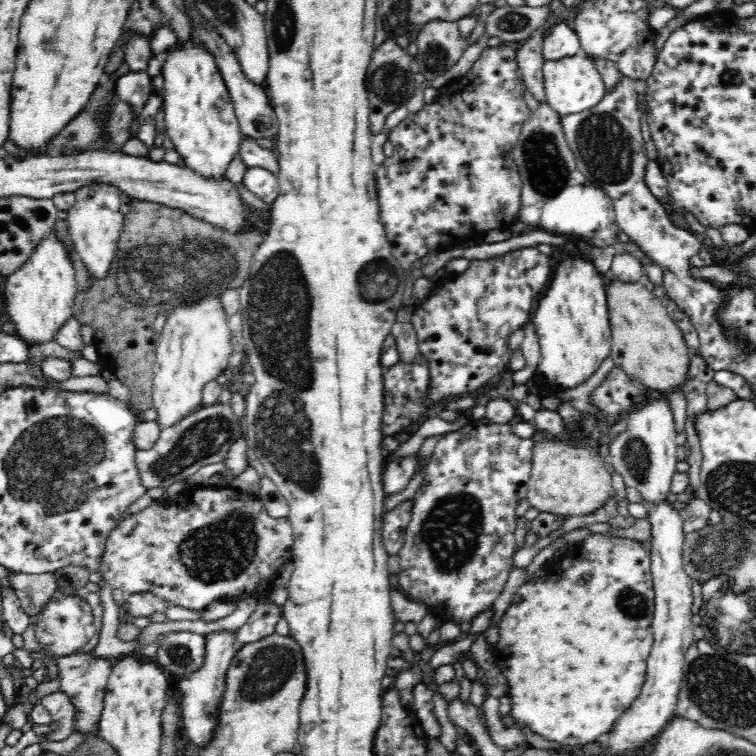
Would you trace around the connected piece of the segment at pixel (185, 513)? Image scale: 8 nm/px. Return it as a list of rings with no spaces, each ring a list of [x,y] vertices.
[[[205,486],[198,490],[188,489],[173,498],[169,504],[154,502],[150,504],[148,508],[144,508],[144,510],[129,516],[126,520],[120,521],[117,526],[113,528],[105,542],[105,551],[101,558],[99,571],[103,574],[103,578],[105,578],[114,589],[124,590],[128,595],[150,592],[170,604],[202,611],[209,606],[210,602],[227,602],[232,601],[232,598],[244,600],[244,598],[256,598],[256,596],[260,596],[258,584],[260,584],[260,582],[266,582],[266,580],[270,580],[270,578],[274,578],[274,576],[282,570],[282,566],[284,566],[286,562],[292,561],[293,544],[294,533],[289,518],[275,519],[270,517],[268,511],[264,509],[264,505],[260,503],[258,496],[243,493],[240,489],[232,486]]]

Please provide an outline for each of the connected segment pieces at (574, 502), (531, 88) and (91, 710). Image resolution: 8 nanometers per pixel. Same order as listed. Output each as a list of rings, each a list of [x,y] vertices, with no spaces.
[[[553,437],[551,440],[545,440],[534,444],[532,448],[531,480],[528,492],[528,502],[531,507],[537,508],[542,512],[553,512],[554,514],[563,514],[564,516],[583,516],[595,512],[607,502],[610,496],[614,496],[610,472],[604,465],[605,461],[594,450],[580,447],[576,444],[569,444],[568,441],[562,441]]]
[[[544,25],[532,33],[532,36],[517,50],[517,61],[519,69],[523,74],[523,82],[530,94],[539,103],[547,103],[545,95],[543,70],[543,40],[544,34],[550,26]]]
[[[95,649],[85,654],[68,654],[68,656],[53,655],[54,662],[60,671],[59,691],[68,694],[72,699],[75,714],[78,722],[73,726],[74,732],[83,733],[90,736],[90,733],[97,734],[96,724],[100,721],[100,716],[104,705],[104,696],[107,683],[111,674],[114,660],[110,658],[100,658],[94,656]]]

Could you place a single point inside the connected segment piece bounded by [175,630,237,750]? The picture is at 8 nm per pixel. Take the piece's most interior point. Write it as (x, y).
(202, 692)

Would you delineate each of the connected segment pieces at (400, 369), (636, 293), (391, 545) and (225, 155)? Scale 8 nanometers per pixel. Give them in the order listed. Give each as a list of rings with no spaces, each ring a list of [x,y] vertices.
[[[422,356],[413,363],[398,361],[394,366],[387,368],[384,376],[384,410],[383,424],[385,432],[394,435],[396,432],[412,425],[426,412],[422,398],[428,386],[428,363]]]
[[[606,278],[606,306],[610,319],[615,366],[638,379],[649,390],[670,391],[681,386],[688,372],[688,346],[678,325],[671,319],[665,305],[639,282]]]
[[[412,500],[401,502],[396,508],[387,512],[382,520],[382,538],[383,545],[389,555],[399,554],[402,544],[404,544],[404,534],[406,526],[409,523],[410,508]]]
[[[193,38],[176,42],[166,51],[166,62],[162,66],[161,74],[164,76],[163,106],[168,145],[180,153],[188,168],[193,168],[202,176],[222,178],[230,160],[238,155],[239,144],[244,135],[213,52],[207,50],[203,42]]]

